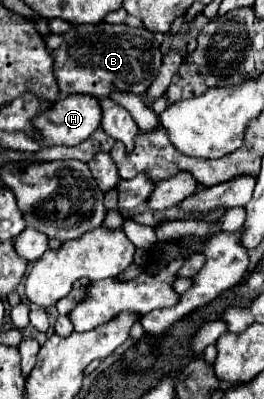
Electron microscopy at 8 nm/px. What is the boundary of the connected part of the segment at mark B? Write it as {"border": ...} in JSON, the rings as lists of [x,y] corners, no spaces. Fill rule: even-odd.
{"border":[[[101,22],[101,24],[73,26],[65,34],[47,34],[43,36],[43,40],[49,54],[53,56],[53,74],[63,94],[91,94],[91,96],[97,96],[99,100],[109,96],[109,90],[115,90],[115,88],[133,92],[133,94],[145,94],[151,82],[155,80],[163,60],[161,46],[155,42],[153,34],[145,28],[131,28],[127,24]]]}

